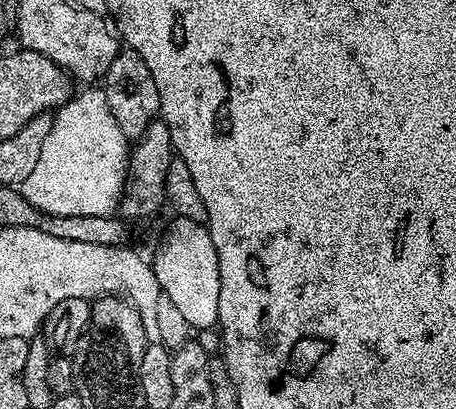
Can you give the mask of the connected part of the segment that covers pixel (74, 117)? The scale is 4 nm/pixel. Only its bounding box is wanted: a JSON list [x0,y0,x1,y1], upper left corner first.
[21,85,129,217]

